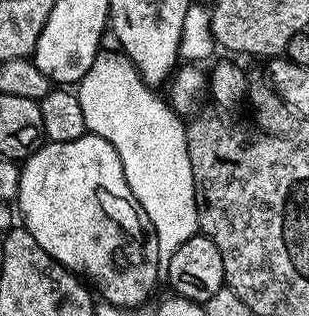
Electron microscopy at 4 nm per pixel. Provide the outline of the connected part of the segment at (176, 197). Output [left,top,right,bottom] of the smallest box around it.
[75,49,200,261]

